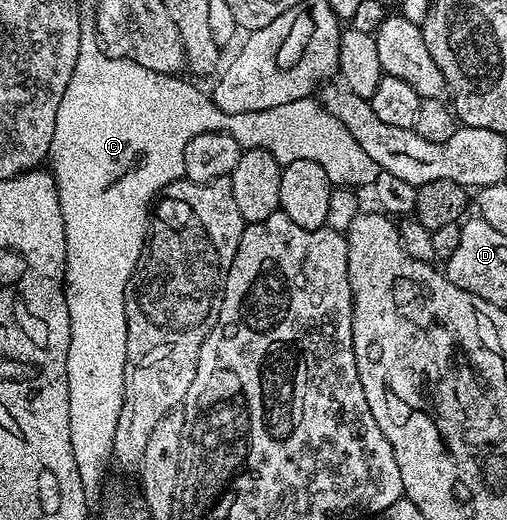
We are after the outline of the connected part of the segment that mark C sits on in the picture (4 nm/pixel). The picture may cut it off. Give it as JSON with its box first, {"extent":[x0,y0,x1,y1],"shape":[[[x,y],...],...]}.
{"extent":[49,19,379,502],"shape":[[[80,19],[79,29],[81,30],[81,42],[77,50],[77,66],[73,66],[73,78],[69,78],[69,86],[65,86],[65,94],[61,98],[61,106],[57,106],[57,126],[53,134],[51,143],[51,154],[49,157],[49,171],[55,178],[55,189],[61,202],[61,214],[65,222],[65,278],[63,279],[63,293],[65,302],[69,306],[69,354],[67,355],[67,377],[69,378],[69,442],[73,442],[73,459],[77,461],[77,474],[81,474],[81,486],[85,490],[85,498],[88,502],[95,502],[100,499],[99,487],[103,484],[103,479],[107,476],[107,463],[112,463],[113,457],[113,434],[117,431],[117,417],[121,414],[121,402],[125,398],[125,354],[127,353],[127,319],[125,318],[125,290],[133,270],[137,266],[137,258],[141,258],[143,243],[147,237],[147,226],[149,223],[149,213],[153,208],[153,201],[162,193],[165,186],[169,186],[175,180],[184,179],[183,163],[185,162],[185,146],[197,138],[197,134],[206,132],[227,132],[239,144],[239,147],[246,150],[248,148],[263,148],[273,158],[277,158],[280,166],[298,160],[312,160],[325,170],[325,174],[331,179],[332,185],[359,190],[362,184],[367,186],[374,185],[379,167],[365,154],[365,150],[357,144],[357,138],[345,128],[329,110],[323,108],[318,99],[308,98],[289,102],[285,106],[273,106],[269,110],[257,110],[256,112],[246,112],[245,114],[225,114],[212,102],[210,95],[206,91],[202,92],[199,88],[194,88],[187,80],[179,80],[178,75],[164,74],[145,70],[145,66],[137,66],[129,60],[114,60],[104,52],[99,44],[99,38],[95,35],[95,25],[90,19]]]}

